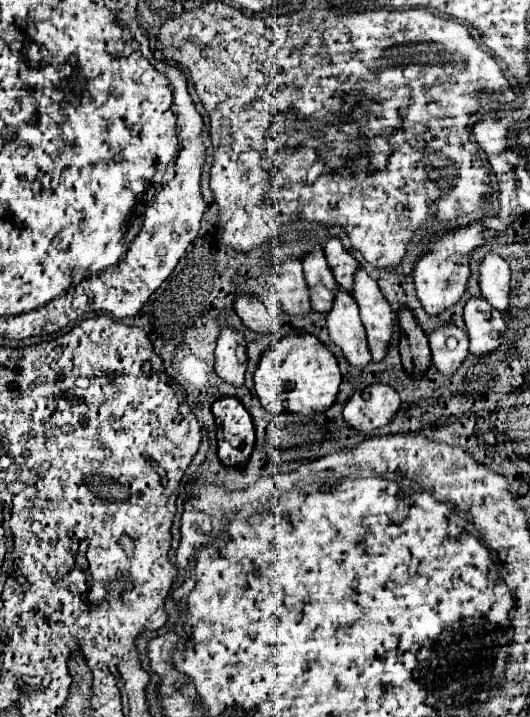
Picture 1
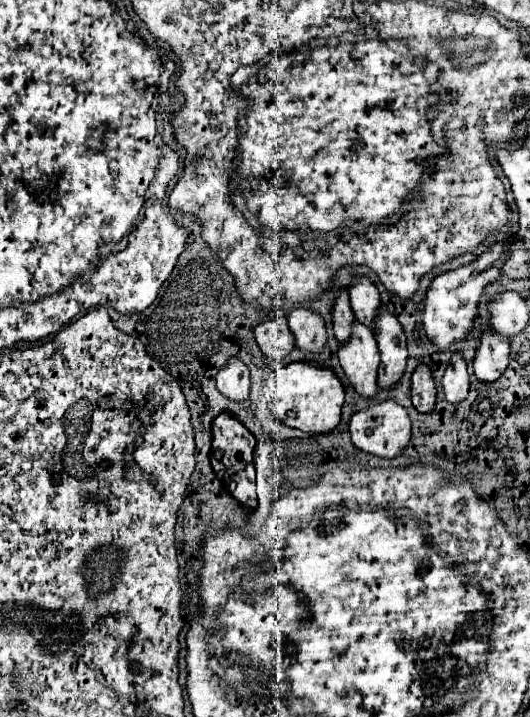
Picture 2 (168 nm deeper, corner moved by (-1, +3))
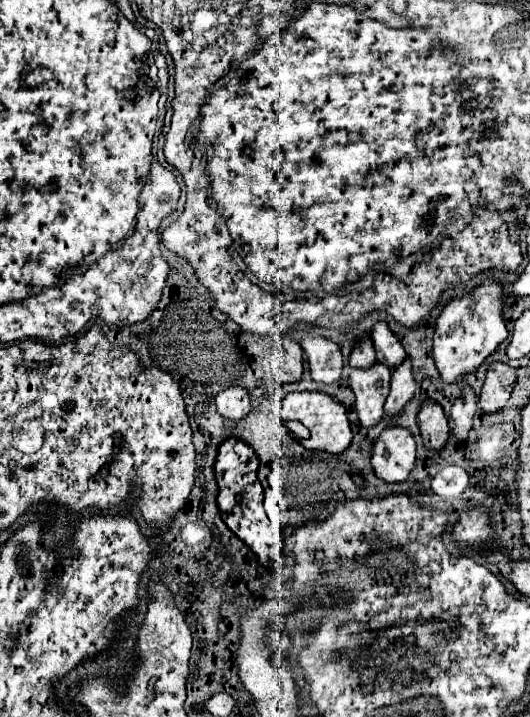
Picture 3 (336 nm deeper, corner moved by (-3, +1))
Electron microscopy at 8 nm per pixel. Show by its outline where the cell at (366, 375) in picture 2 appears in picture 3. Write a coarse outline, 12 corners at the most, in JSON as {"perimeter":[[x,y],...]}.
{"perimeter":[[352,369],[362,427],[384,417],[390,369]]}

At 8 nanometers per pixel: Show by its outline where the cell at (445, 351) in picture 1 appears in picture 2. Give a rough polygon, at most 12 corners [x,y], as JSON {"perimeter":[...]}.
{"perimeter":[[452,351],[442,377],[450,403],[466,399],[470,381],[462,351]]}

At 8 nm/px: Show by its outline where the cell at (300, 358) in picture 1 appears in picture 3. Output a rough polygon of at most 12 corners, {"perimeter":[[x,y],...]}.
{"perimeter":[[290,393],[282,419],[310,431],[306,449],[340,455],[352,443],[330,395]]}

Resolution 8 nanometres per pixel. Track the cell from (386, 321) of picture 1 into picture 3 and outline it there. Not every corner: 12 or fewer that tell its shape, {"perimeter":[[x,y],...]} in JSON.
{"perimeter":[[410,359],[392,369],[384,405],[388,417],[400,415],[414,397]]}

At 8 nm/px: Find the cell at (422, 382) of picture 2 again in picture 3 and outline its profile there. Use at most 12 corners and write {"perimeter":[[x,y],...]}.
{"perimeter":[[424,403],[418,425],[424,447],[442,451],[450,425],[442,407]]}

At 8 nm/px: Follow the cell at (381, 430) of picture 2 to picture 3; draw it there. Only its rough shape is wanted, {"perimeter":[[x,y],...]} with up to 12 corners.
{"perimeter":[[390,427],[374,443],[372,467],[386,483],[408,479],[416,443]]}

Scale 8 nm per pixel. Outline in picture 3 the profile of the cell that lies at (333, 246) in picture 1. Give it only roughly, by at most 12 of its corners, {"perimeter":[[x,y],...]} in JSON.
{"perimeter":[[376,323],[372,341],[382,365],[396,369],[406,351],[388,329]]}

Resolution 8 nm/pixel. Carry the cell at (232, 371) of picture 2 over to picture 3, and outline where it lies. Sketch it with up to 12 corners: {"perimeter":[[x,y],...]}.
{"perimeter":[[242,387],[218,393],[216,407],[224,419],[244,419],[252,409]]}

